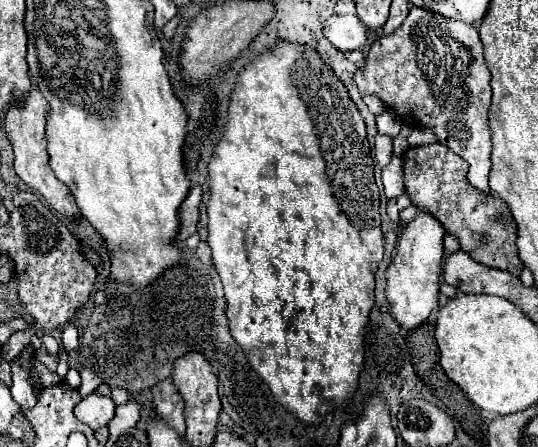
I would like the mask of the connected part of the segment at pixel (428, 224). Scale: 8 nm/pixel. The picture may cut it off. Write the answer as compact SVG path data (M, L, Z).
M418 212L416 218L412 222L408 222L406 230L402 230L400 238L398 238L398 246L396 246L396 256L392 258L392 264L386 270L386 298L390 302L390 316L400 324L400 328L404 330L414 330L420 324L424 324L428 320L428 316L438 308L438 290L440 290L440 264L442 264L442 256L444 256L444 240L446 230L442 228L440 222L436 222L432 216Z

